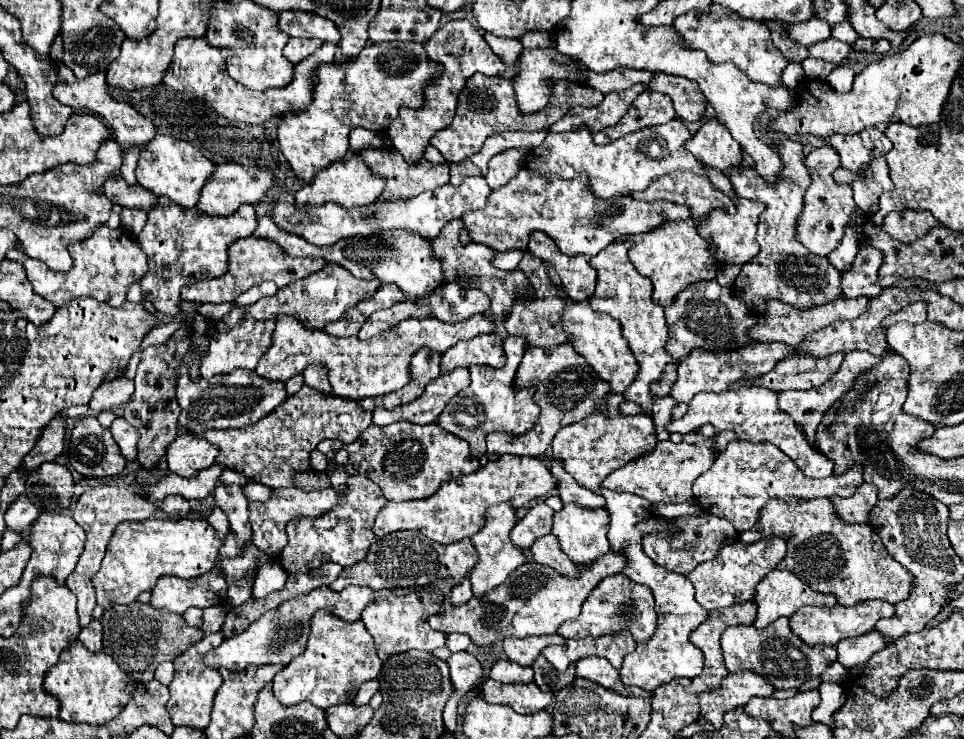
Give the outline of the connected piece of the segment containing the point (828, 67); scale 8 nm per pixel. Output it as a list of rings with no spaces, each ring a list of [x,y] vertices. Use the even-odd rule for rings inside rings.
[[[808,55],[808,57],[804,59],[804,63],[802,63],[802,67],[804,67],[804,71],[806,71],[806,75],[808,75],[810,79],[826,79],[828,73],[834,71],[836,67],[840,67],[840,65],[842,65],[842,63],[828,63],[828,61],[816,59],[816,57],[812,57],[812,55]]]

